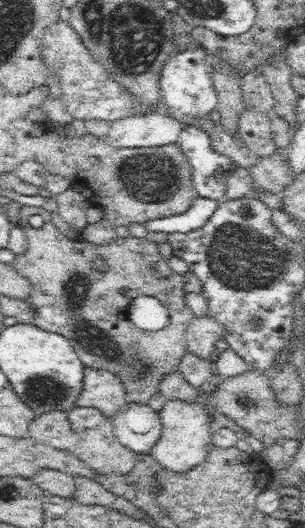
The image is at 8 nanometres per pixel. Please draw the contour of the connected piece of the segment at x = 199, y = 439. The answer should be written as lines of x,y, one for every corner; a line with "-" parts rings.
166,399
159,417
162,425
161,436
151,452
160,461
161,466
181,471
205,460
213,444
215,429
210,425
212,418
200,399

